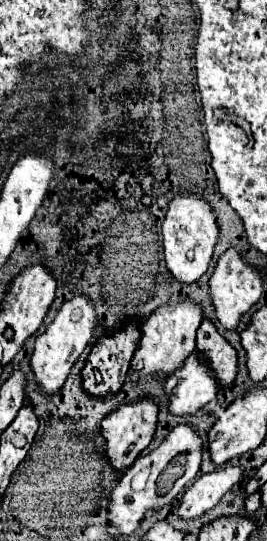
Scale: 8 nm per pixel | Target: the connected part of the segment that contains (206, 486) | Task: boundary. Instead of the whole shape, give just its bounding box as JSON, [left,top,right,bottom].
[178,464,246,518]

